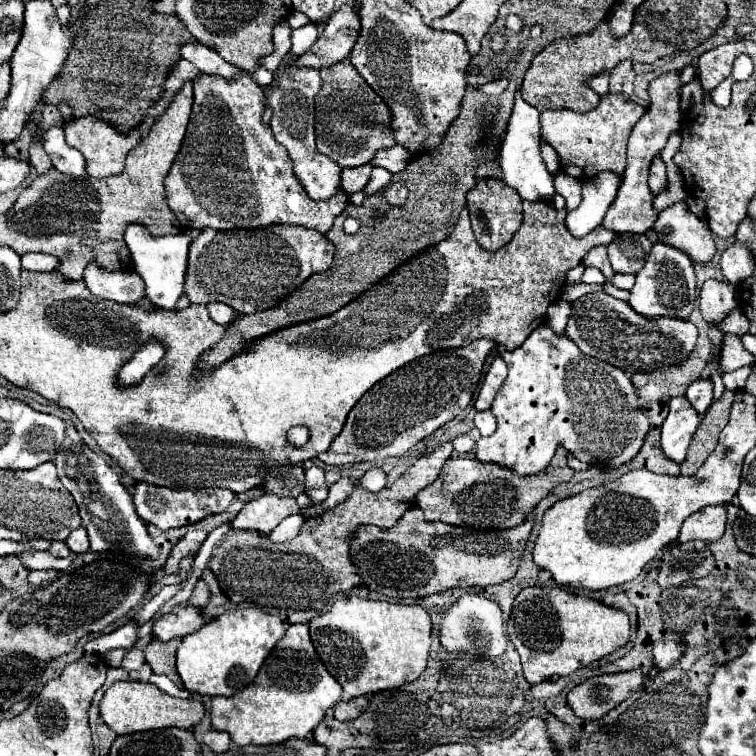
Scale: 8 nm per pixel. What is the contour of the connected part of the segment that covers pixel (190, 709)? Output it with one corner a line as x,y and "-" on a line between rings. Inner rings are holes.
117,681
113,683
99,705
99,713
103,721
117,733
117,735
127,735
127,733
137,733
137,731
151,731
151,729
163,729
163,727
179,727
179,729
193,729
203,715
203,703
197,699
179,699
163,693
157,685
153,683
143,683
143,681

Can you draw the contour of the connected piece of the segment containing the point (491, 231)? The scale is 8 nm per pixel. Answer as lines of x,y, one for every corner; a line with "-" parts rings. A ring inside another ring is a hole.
497,179
479,181
467,195
467,209
473,233
485,251
497,251
503,245
507,245
507,241
513,237
513,233
519,229
523,221
521,197
517,197
517,193
511,187
507,187
503,181

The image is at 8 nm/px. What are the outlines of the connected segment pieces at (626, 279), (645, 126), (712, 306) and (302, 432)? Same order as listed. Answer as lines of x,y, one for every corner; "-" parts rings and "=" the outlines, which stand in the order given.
615,273
609,283
613,283
613,285
619,287
619,289
627,289
627,291
629,291
629,289
635,285
635,275
=
667,73
667,75
661,75
655,81
651,81
649,95
651,95
651,105
649,105
645,117
641,117
641,121
635,125
635,129
629,137
627,169
625,169
619,193
603,221
603,225
607,229
613,229
615,233
647,233
649,229
653,229
653,225
657,221
657,211
653,209
653,195
647,185
647,177
649,177
647,171
649,171
651,159
661,153
669,135
679,131
679,125
681,125
679,73
=
715,279
705,281
699,293
699,309
709,325
719,325
733,309
737,309
737,289
=
293,427
287,437
289,437
287,441
289,441
291,445
295,445
295,447
297,447
297,445
305,445
305,443
309,441
309,431
307,431
305,427

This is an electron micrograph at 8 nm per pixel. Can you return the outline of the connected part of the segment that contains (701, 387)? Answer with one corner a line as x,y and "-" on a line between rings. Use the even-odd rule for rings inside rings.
711,379
693,381
693,385
689,385
689,389
687,389
687,399
693,403
695,411
699,415
703,415
707,411
707,407
713,403
713,383
711,383

